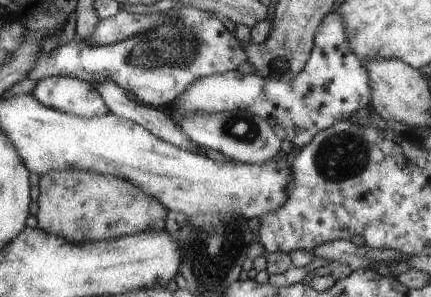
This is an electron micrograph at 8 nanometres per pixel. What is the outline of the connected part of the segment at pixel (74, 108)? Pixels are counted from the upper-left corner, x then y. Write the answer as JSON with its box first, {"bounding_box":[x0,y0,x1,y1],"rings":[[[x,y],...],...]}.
{"bounding_box":[29,76,107,117],"rings":[[[47,76],[37,80],[29,95],[41,105],[79,117],[107,113],[104,99],[86,81],[67,76]]]}

